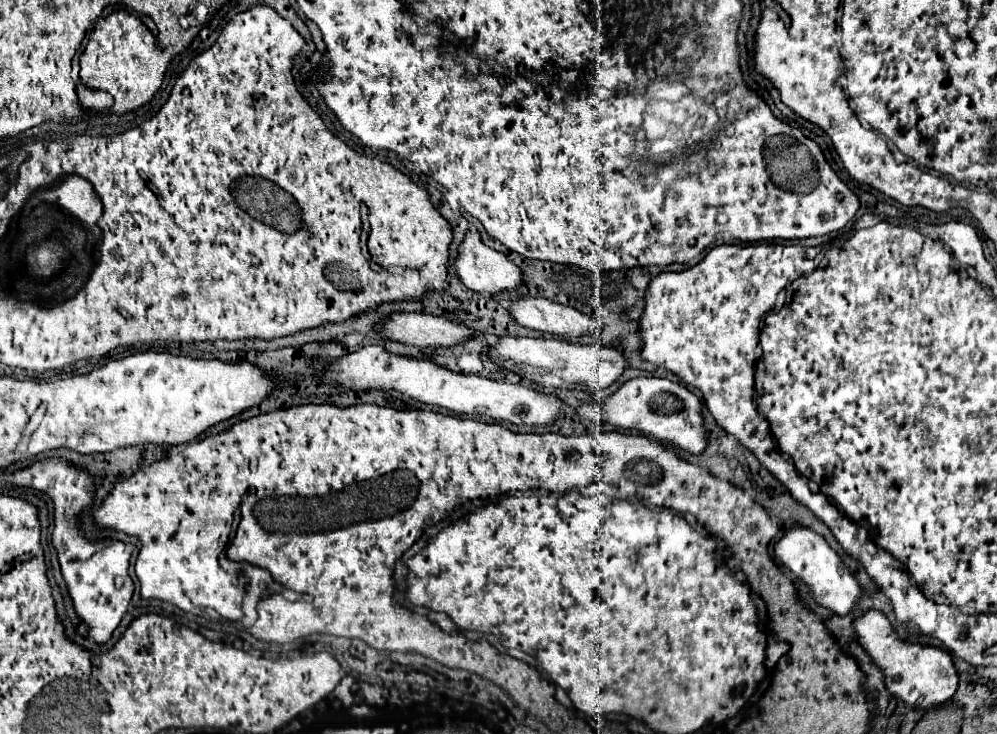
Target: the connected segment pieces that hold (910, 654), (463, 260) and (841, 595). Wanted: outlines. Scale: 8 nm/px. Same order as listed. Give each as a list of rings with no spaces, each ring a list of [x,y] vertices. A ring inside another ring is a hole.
[[[874,609],[866,611],[864,615],[858,615],[852,621],[852,629],[858,637],[860,647],[872,657],[874,665],[884,673],[884,685],[890,697],[902,701],[906,707],[930,709],[946,703],[954,695],[958,687],[958,675],[950,653],[934,647],[908,645],[900,641],[892,631],[890,621]]]
[[[476,229],[466,231],[466,235],[458,247],[458,257],[456,257],[454,269],[456,269],[456,275],[462,281],[462,285],[466,285],[468,289],[472,289],[476,293],[484,293],[484,295],[492,295],[492,293],[498,293],[504,289],[514,289],[522,281],[520,269],[512,261],[508,261],[506,255],[486,247],[480,241],[480,235]]]
[[[798,523],[788,527],[784,531],[782,539],[776,541],[774,557],[780,561],[782,567],[792,571],[806,585],[810,597],[818,605],[828,607],[828,609],[836,611],[838,615],[850,613],[854,603],[862,595],[856,577],[848,569],[844,569],[844,563],[840,561],[836,551],[830,549],[830,545],[824,541],[824,537],[814,533],[814,531],[810,531],[810,529],[806,529],[806,527],[802,527],[802,525],[798,525]]]

